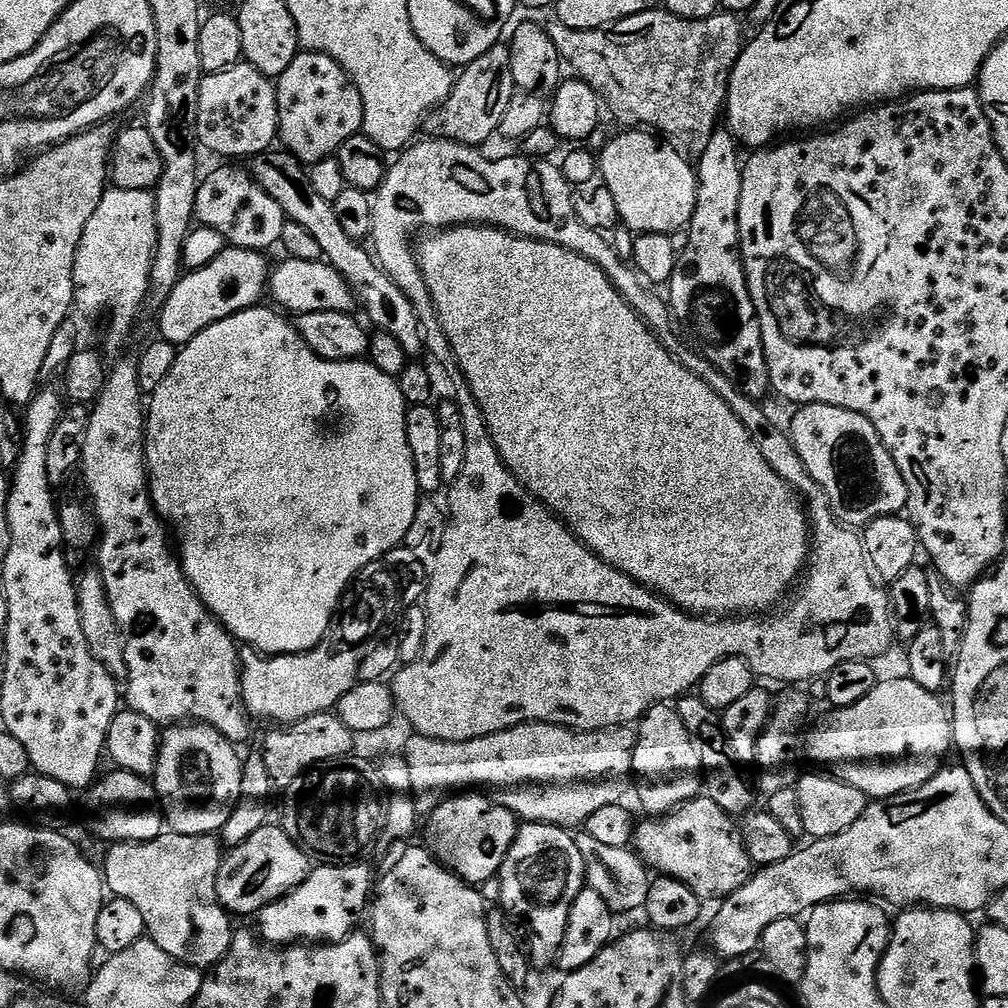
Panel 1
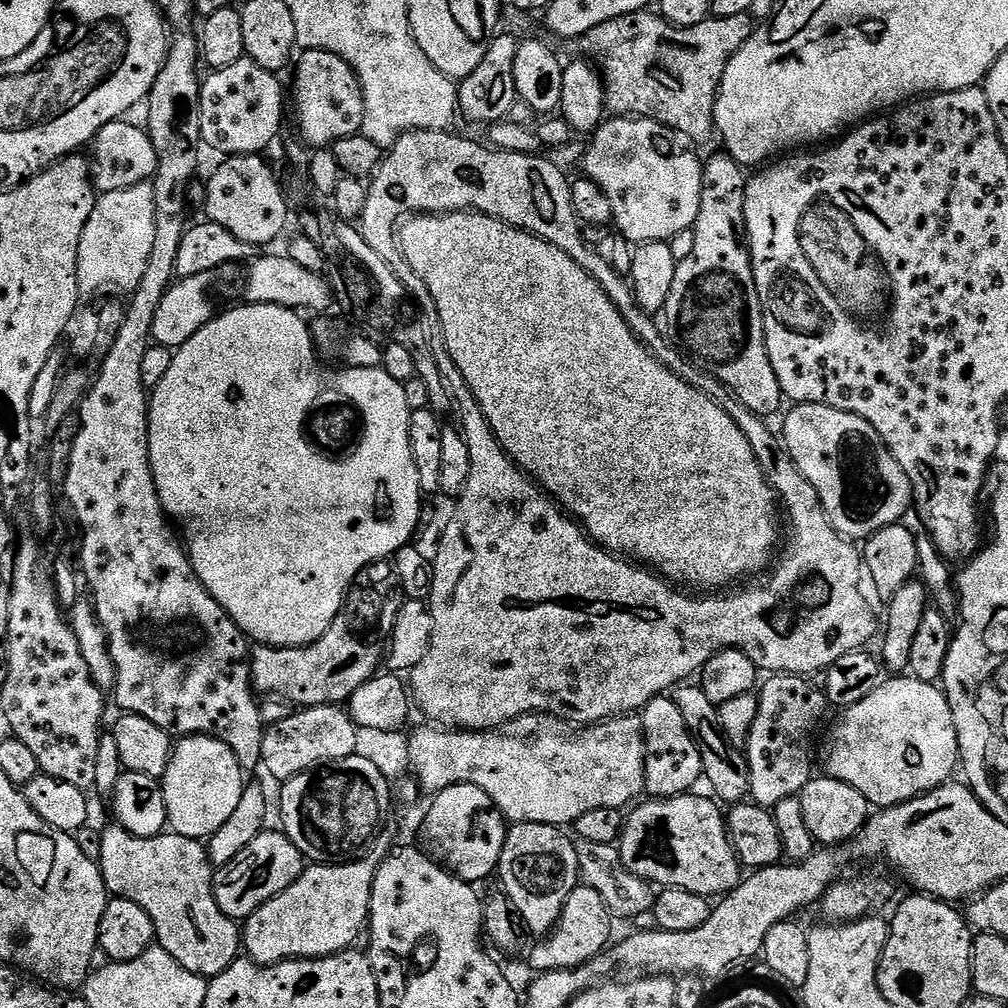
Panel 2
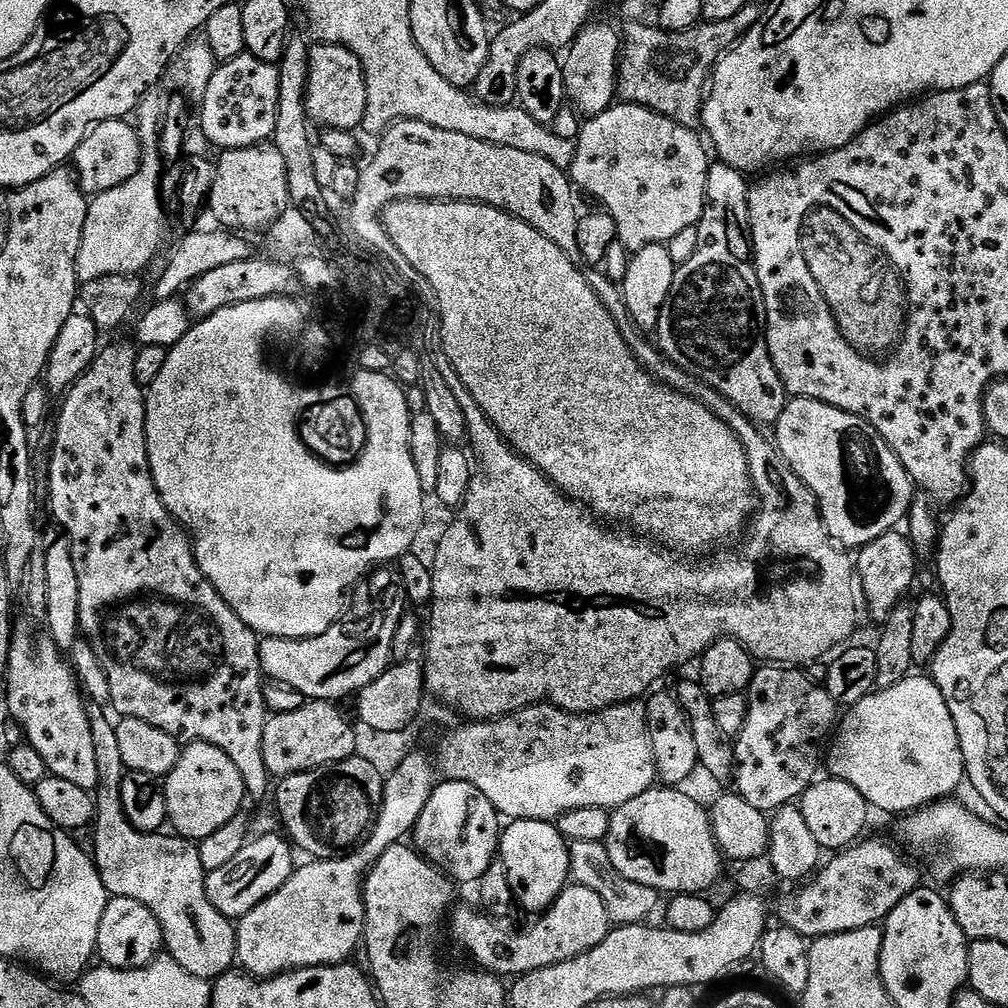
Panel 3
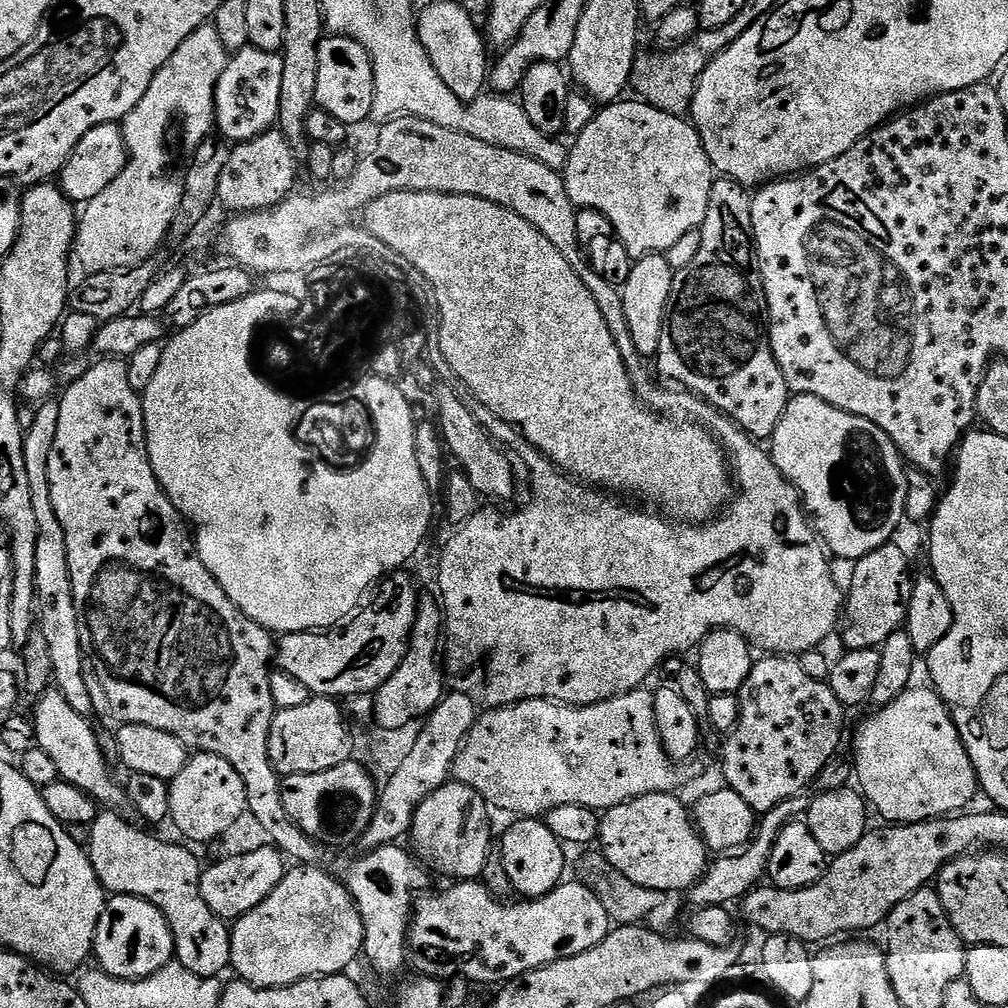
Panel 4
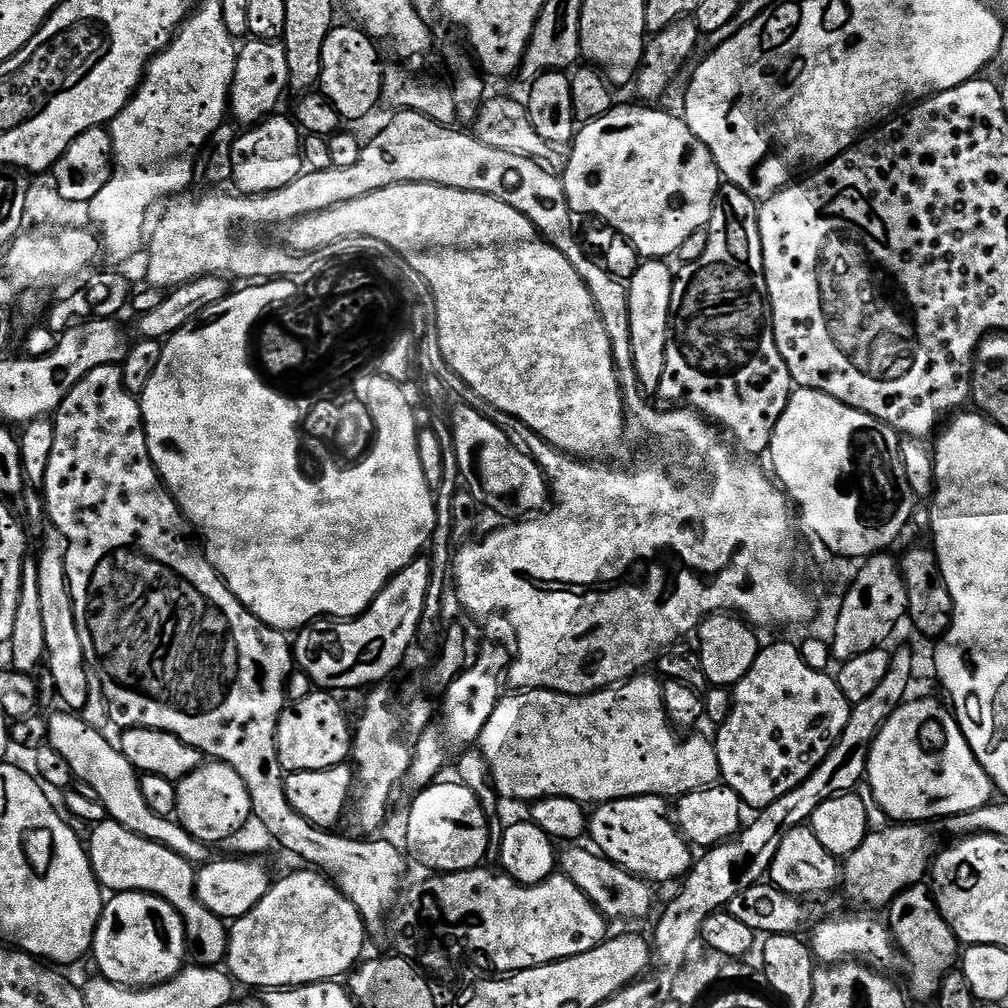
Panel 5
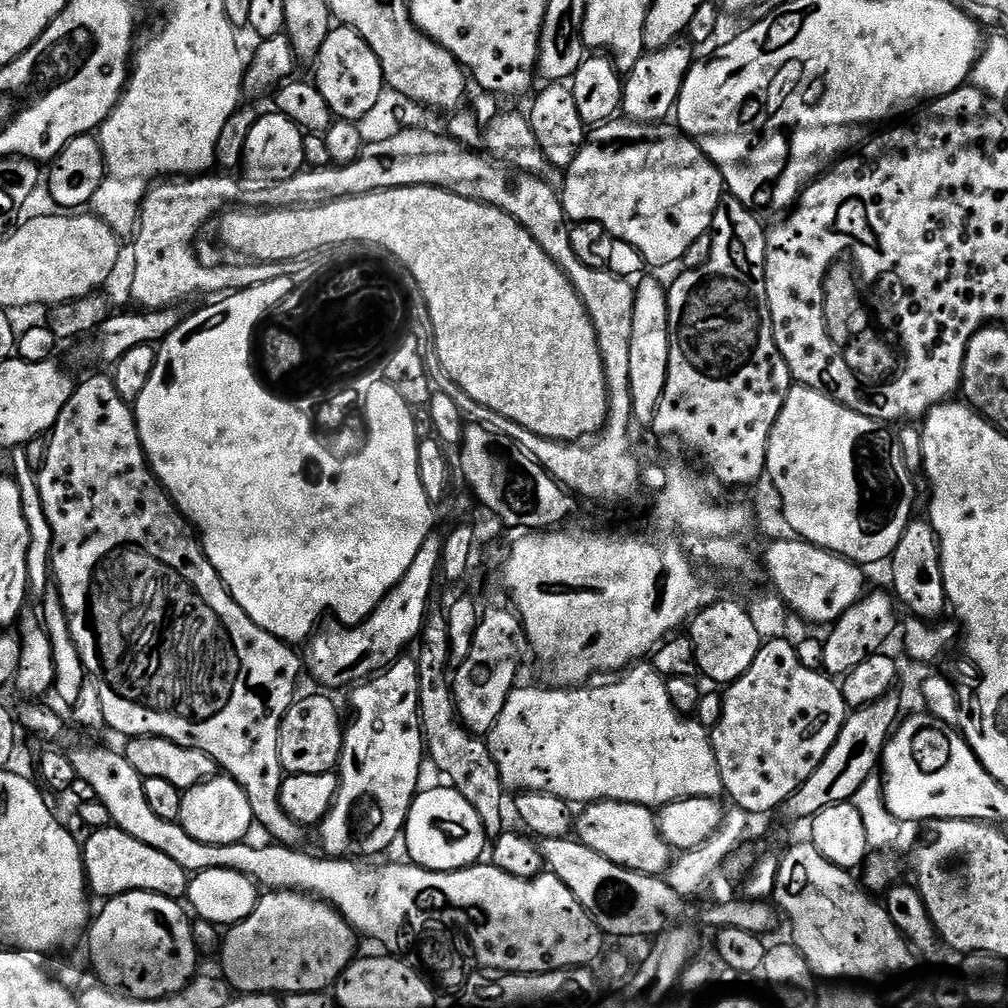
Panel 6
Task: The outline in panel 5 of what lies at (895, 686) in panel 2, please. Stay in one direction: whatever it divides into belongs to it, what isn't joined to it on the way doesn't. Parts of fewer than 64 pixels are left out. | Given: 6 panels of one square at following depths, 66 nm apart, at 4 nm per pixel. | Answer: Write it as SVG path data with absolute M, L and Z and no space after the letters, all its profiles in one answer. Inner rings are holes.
M909 699L900 705L895 714L888 719L882 726L882 730L874 738L872 749L868 755L868 770L866 773L866 784L872 787L871 799L887 814L889 821L892 822L936 822L945 816L957 816L958 814L966 814L970 810L978 810L993 803L994 785L991 778L986 774L986 770L978 762L978 758L974 754L974 750L970 750L970 742L966 742L966 738L960 729L960 723L956 721L955 715L947 707L943 708L940 704L935 704L932 700L915 700Z

